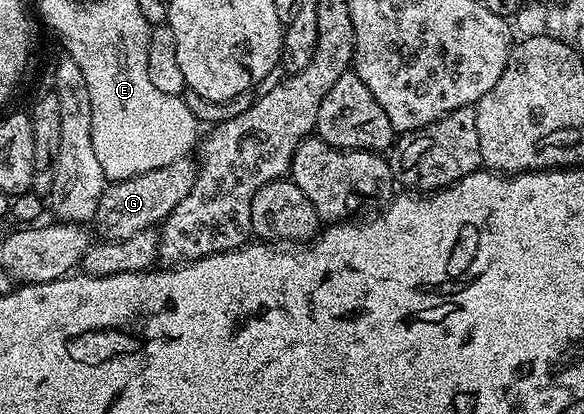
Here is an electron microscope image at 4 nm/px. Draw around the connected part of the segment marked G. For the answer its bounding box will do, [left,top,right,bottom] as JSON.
[94,157,198,241]

